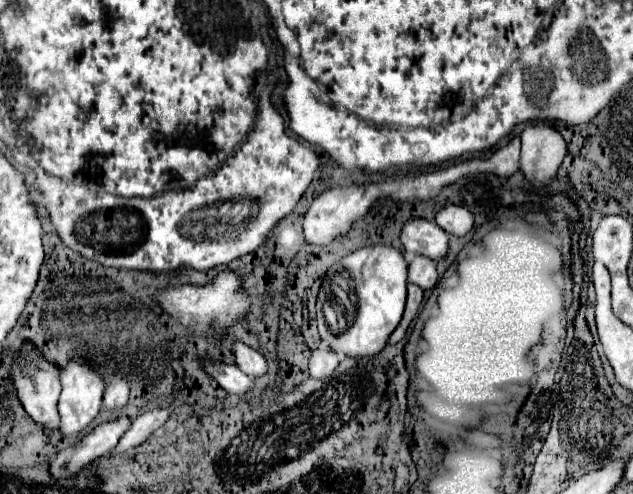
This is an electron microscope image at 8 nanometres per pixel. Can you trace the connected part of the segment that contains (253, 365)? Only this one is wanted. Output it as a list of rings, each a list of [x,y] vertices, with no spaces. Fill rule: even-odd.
[[[236,340],[230,346],[230,352],[234,356],[234,362],[240,366],[242,372],[246,372],[248,376],[262,376],[266,374],[266,360],[260,352],[252,350],[250,346],[246,346],[244,342]]]

